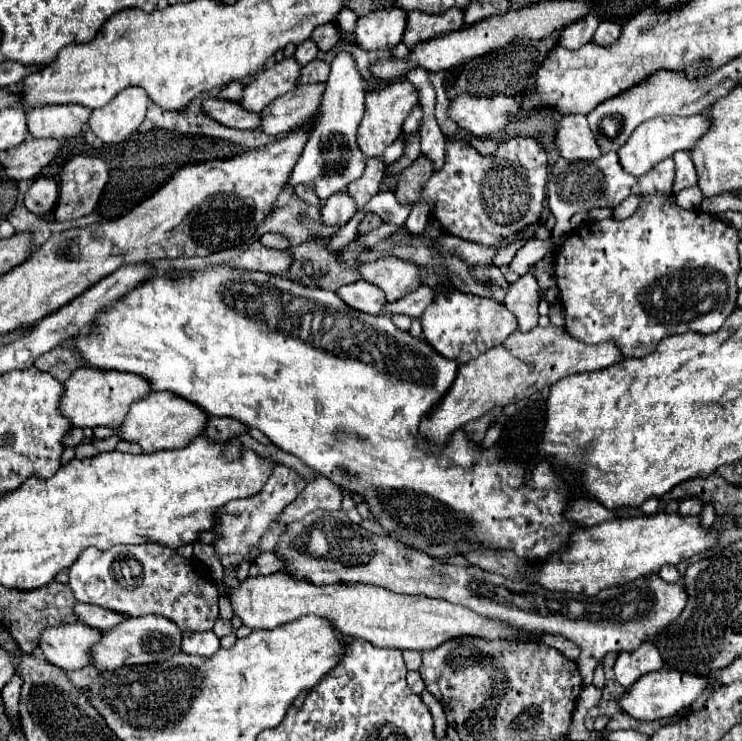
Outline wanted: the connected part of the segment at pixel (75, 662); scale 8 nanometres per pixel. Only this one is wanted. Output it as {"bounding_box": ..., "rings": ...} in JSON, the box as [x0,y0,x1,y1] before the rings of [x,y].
{"bounding_box":[38,623,100,671],"rings":[[[70,623],[44,629],[38,647],[48,663],[72,671],[90,665],[90,661],[86,661],[86,649],[90,649],[98,637],[100,633],[96,629],[90,629],[82,623]]]}

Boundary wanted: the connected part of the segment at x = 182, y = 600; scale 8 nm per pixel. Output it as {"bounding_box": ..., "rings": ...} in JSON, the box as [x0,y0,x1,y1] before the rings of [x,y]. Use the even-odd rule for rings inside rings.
{"bounding_box":[68,543,218,631],"rings":[[[158,543],[116,545],[108,551],[84,549],[70,565],[68,577],[78,601],[126,617],[156,613],[174,621],[182,631],[210,631],[218,619],[218,589],[210,573],[196,559],[180,557],[175,550]]]}

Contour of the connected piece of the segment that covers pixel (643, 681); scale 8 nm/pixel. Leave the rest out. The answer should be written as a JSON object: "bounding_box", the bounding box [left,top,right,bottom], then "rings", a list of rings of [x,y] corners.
{"bounding_box":[618,669,708,721],"rings":[[[660,669],[660,671],[646,673],[646,675],[638,677],[638,681],[634,685],[630,685],[630,689],[626,689],[620,695],[618,705],[620,705],[620,709],[626,715],[630,715],[634,719],[640,719],[640,721],[672,717],[684,705],[692,705],[704,693],[706,683],[708,683],[706,677],[682,673],[682,671],[676,671],[676,669],[670,669],[670,671],[668,669]]]}

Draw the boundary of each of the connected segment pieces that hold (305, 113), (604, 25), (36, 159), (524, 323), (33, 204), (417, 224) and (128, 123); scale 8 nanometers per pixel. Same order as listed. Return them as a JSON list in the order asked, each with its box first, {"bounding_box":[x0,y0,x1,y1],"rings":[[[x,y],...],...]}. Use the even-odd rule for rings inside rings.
[{"bounding_box":[258,85,326,135],"rings":[[[302,85],[276,97],[262,109],[258,131],[266,135],[286,135],[294,127],[304,125],[318,113],[324,87],[326,85]]]},{"bounding_box":[592,21,620,45],"rings":[[[602,21],[598,25],[592,41],[598,45],[612,45],[618,39],[618,35],[620,35],[620,25],[616,25],[612,21]]]},{"bounding_box":[4,137,62,181],"rings":[[[28,137],[26,141],[22,141],[22,145],[8,151],[8,159],[4,163],[6,177],[14,181],[34,179],[42,171],[42,167],[46,167],[56,157],[60,147],[62,141],[56,139]]]},{"bounding_box":[504,273,540,331],"rings":[[[530,273],[520,277],[508,289],[504,305],[516,315],[518,331],[530,331],[538,325],[540,315],[536,293],[538,293],[538,281]]]},{"bounding_box":[24,177,59,215],"rings":[[[39,177],[24,193],[24,205],[34,215],[46,215],[59,199],[59,185],[54,178]]]},{"bounding_box":[406,201,430,233],"rings":[[[428,201],[426,203],[414,203],[408,219],[406,219],[406,229],[410,233],[422,233],[424,231],[424,225],[428,221],[428,215],[430,215],[430,205]]]},{"bounding_box":[88,87,148,143],"rings":[[[126,87],[108,105],[94,109],[88,121],[90,131],[104,143],[120,143],[134,133],[146,117],[148,93],[138,87]]]}]

